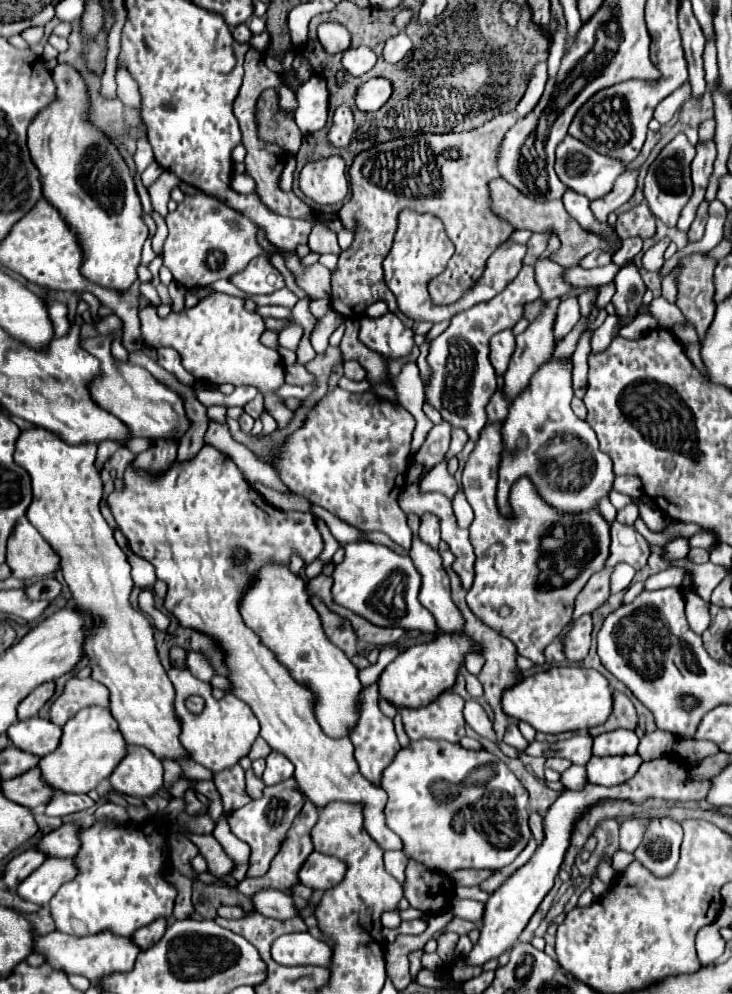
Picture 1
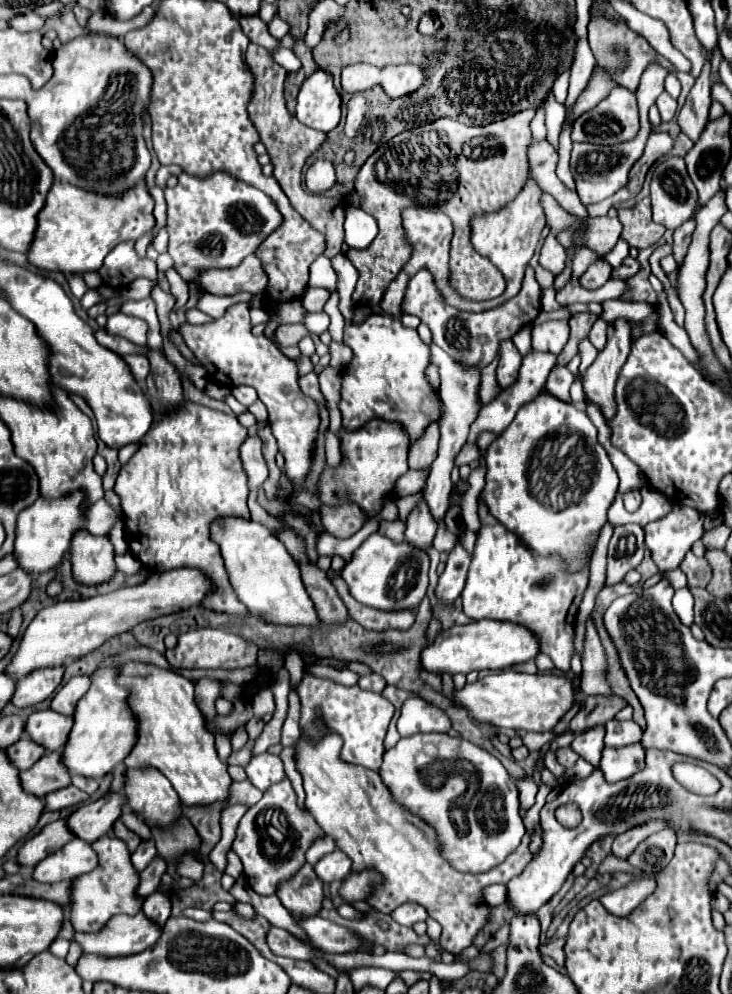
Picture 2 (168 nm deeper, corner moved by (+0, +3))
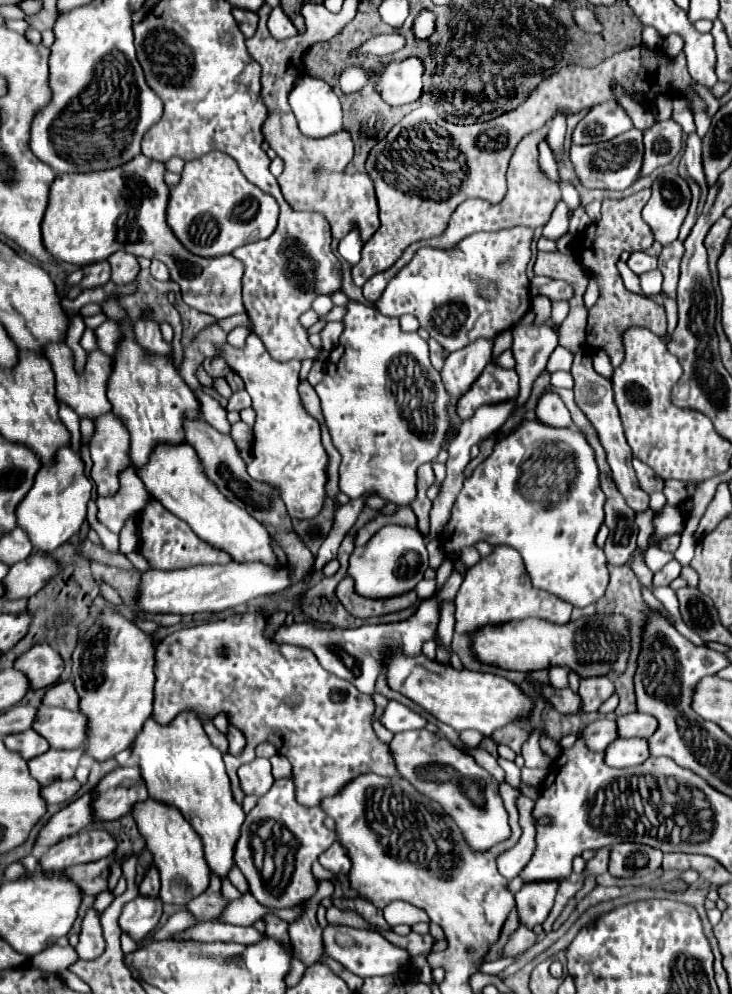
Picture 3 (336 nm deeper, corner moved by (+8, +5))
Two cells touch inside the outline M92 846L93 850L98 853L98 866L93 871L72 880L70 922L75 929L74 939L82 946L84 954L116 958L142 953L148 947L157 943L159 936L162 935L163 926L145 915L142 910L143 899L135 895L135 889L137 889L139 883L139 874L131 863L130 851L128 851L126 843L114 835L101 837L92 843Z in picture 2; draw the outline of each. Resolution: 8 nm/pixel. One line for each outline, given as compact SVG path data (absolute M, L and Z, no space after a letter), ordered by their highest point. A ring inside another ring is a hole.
M108 835L97 839L92 846L98 853L98 866L72 880L70 922L75 932L83 934L100 931L116 915L136 915L142 910L143 904L143 899L135 895L139 874L131 863L131 854L126 843L114 835Z
M139 910L136 915L114 916L96 933L75 932L74 939L82 946L84 954L103 955L106 958L126 957L142 953L148 947L155 945L162 935L162 928L163 926L154 922L154 919L147 917L143 910Z

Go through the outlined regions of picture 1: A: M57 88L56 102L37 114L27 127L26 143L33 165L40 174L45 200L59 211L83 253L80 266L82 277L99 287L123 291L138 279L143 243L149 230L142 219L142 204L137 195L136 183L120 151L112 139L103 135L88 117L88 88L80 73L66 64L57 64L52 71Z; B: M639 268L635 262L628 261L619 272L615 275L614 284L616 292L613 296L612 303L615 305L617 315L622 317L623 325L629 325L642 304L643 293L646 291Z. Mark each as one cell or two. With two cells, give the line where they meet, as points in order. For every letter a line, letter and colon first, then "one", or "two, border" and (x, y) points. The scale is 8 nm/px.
A: one
B: one

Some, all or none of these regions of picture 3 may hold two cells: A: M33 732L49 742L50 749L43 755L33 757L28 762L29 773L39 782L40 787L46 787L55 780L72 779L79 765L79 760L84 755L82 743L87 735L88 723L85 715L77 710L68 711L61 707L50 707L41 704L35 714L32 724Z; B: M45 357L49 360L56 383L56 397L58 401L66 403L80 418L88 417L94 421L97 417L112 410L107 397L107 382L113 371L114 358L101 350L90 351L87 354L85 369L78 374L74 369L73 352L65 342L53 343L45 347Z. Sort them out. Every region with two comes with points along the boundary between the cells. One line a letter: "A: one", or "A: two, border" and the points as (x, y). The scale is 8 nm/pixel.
A: two, border (81, 748), (65, 749), (50, 749)
B: one

